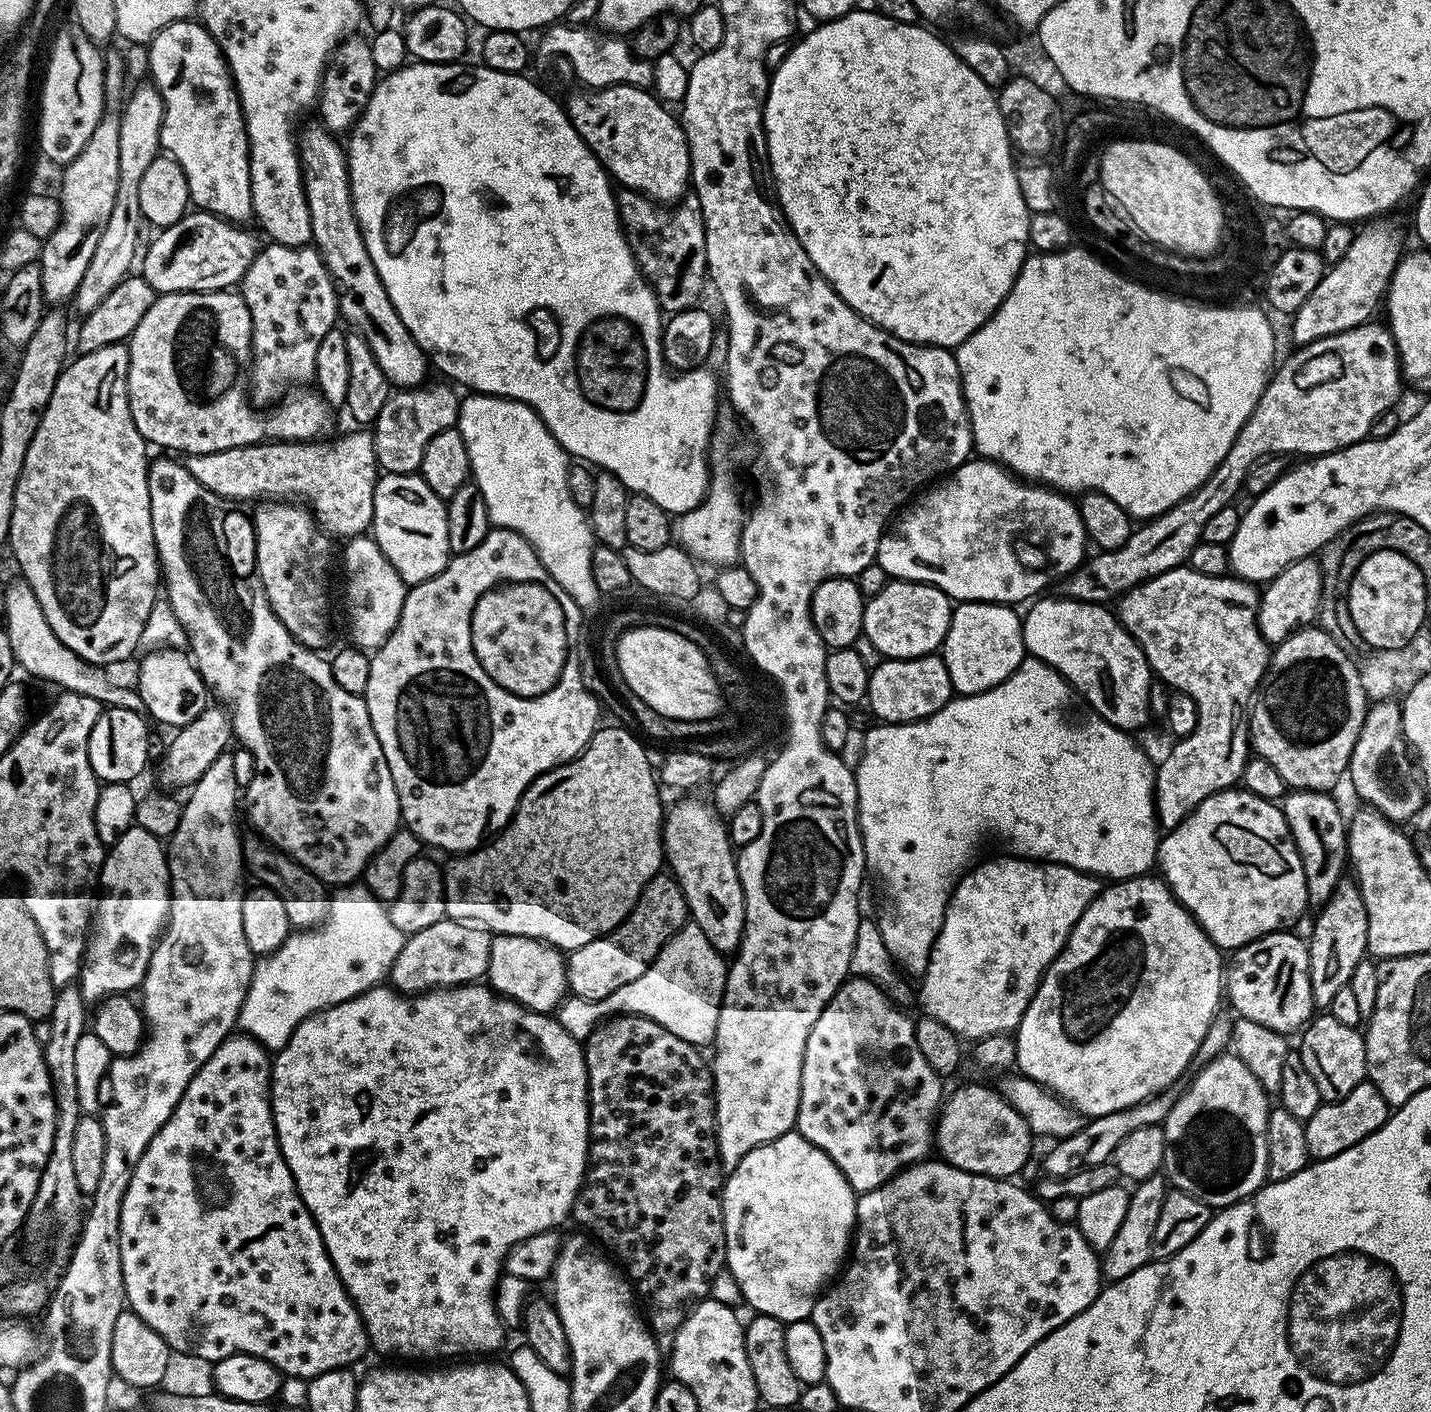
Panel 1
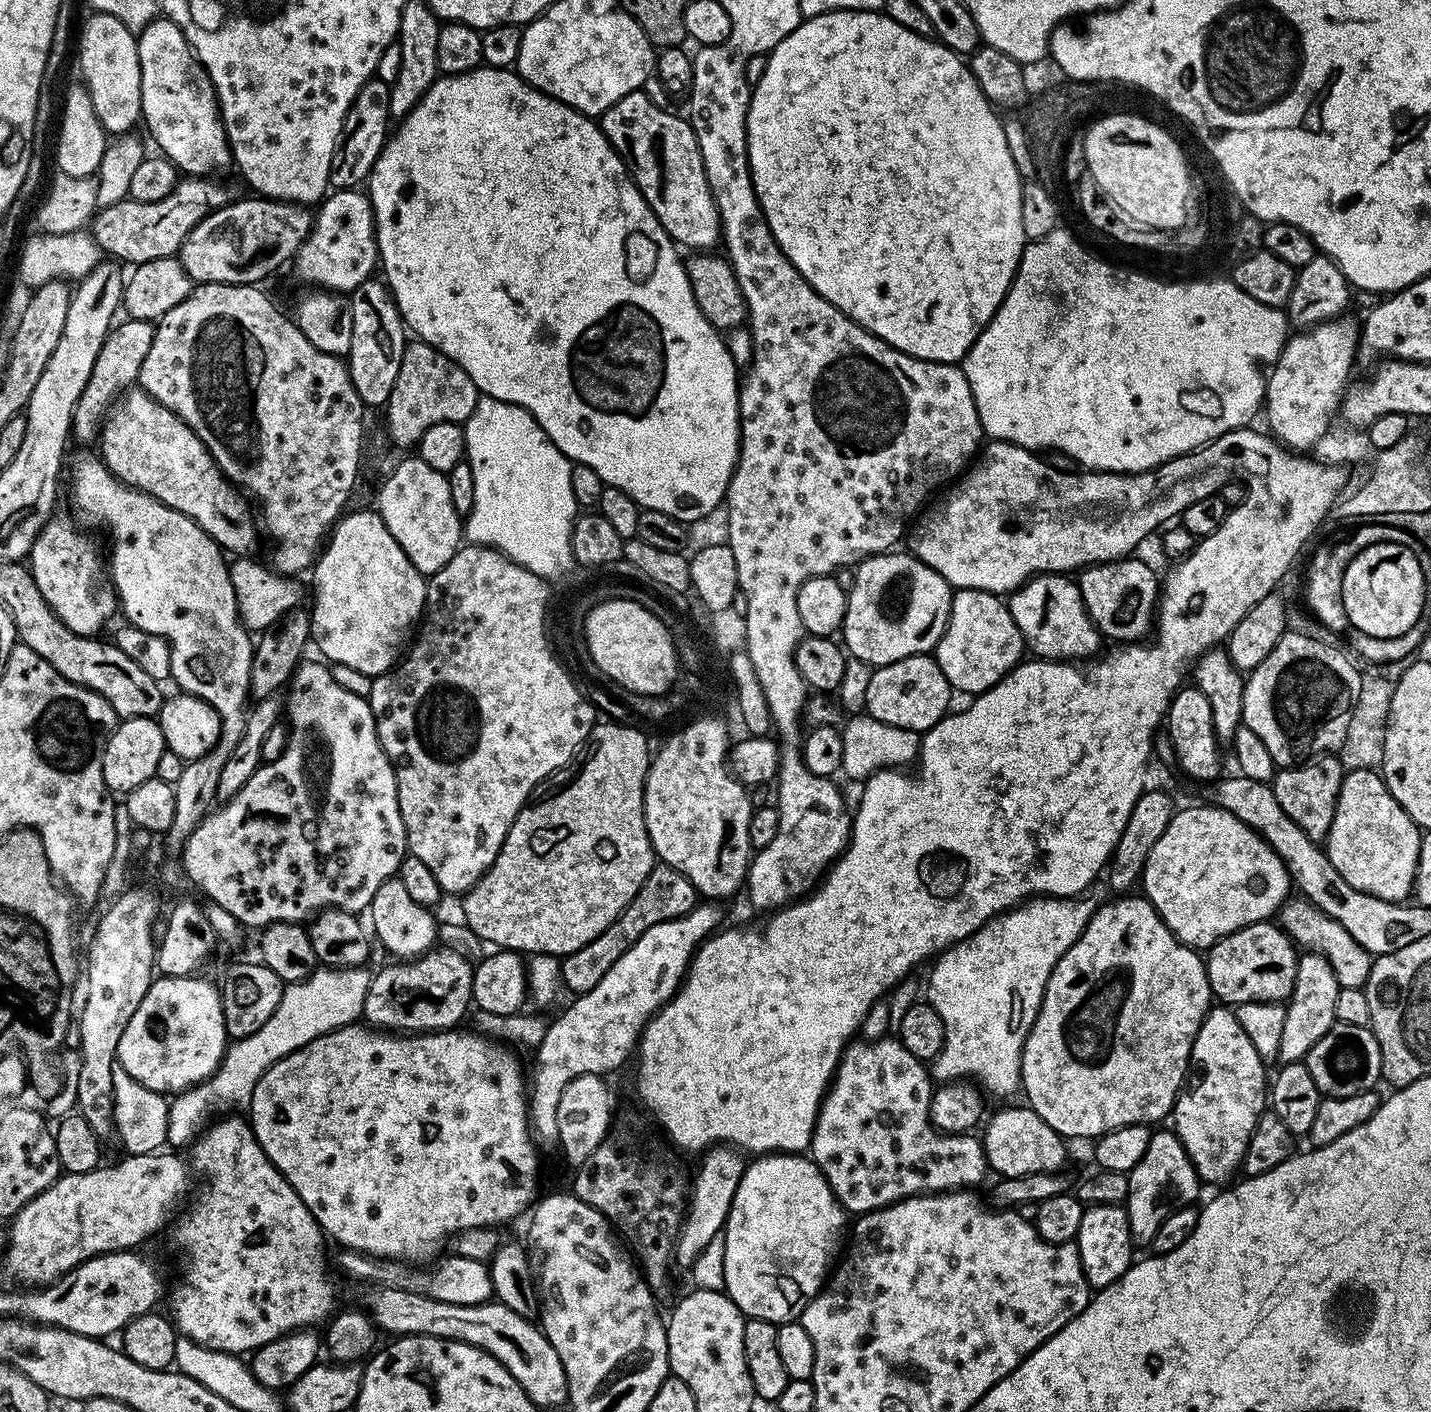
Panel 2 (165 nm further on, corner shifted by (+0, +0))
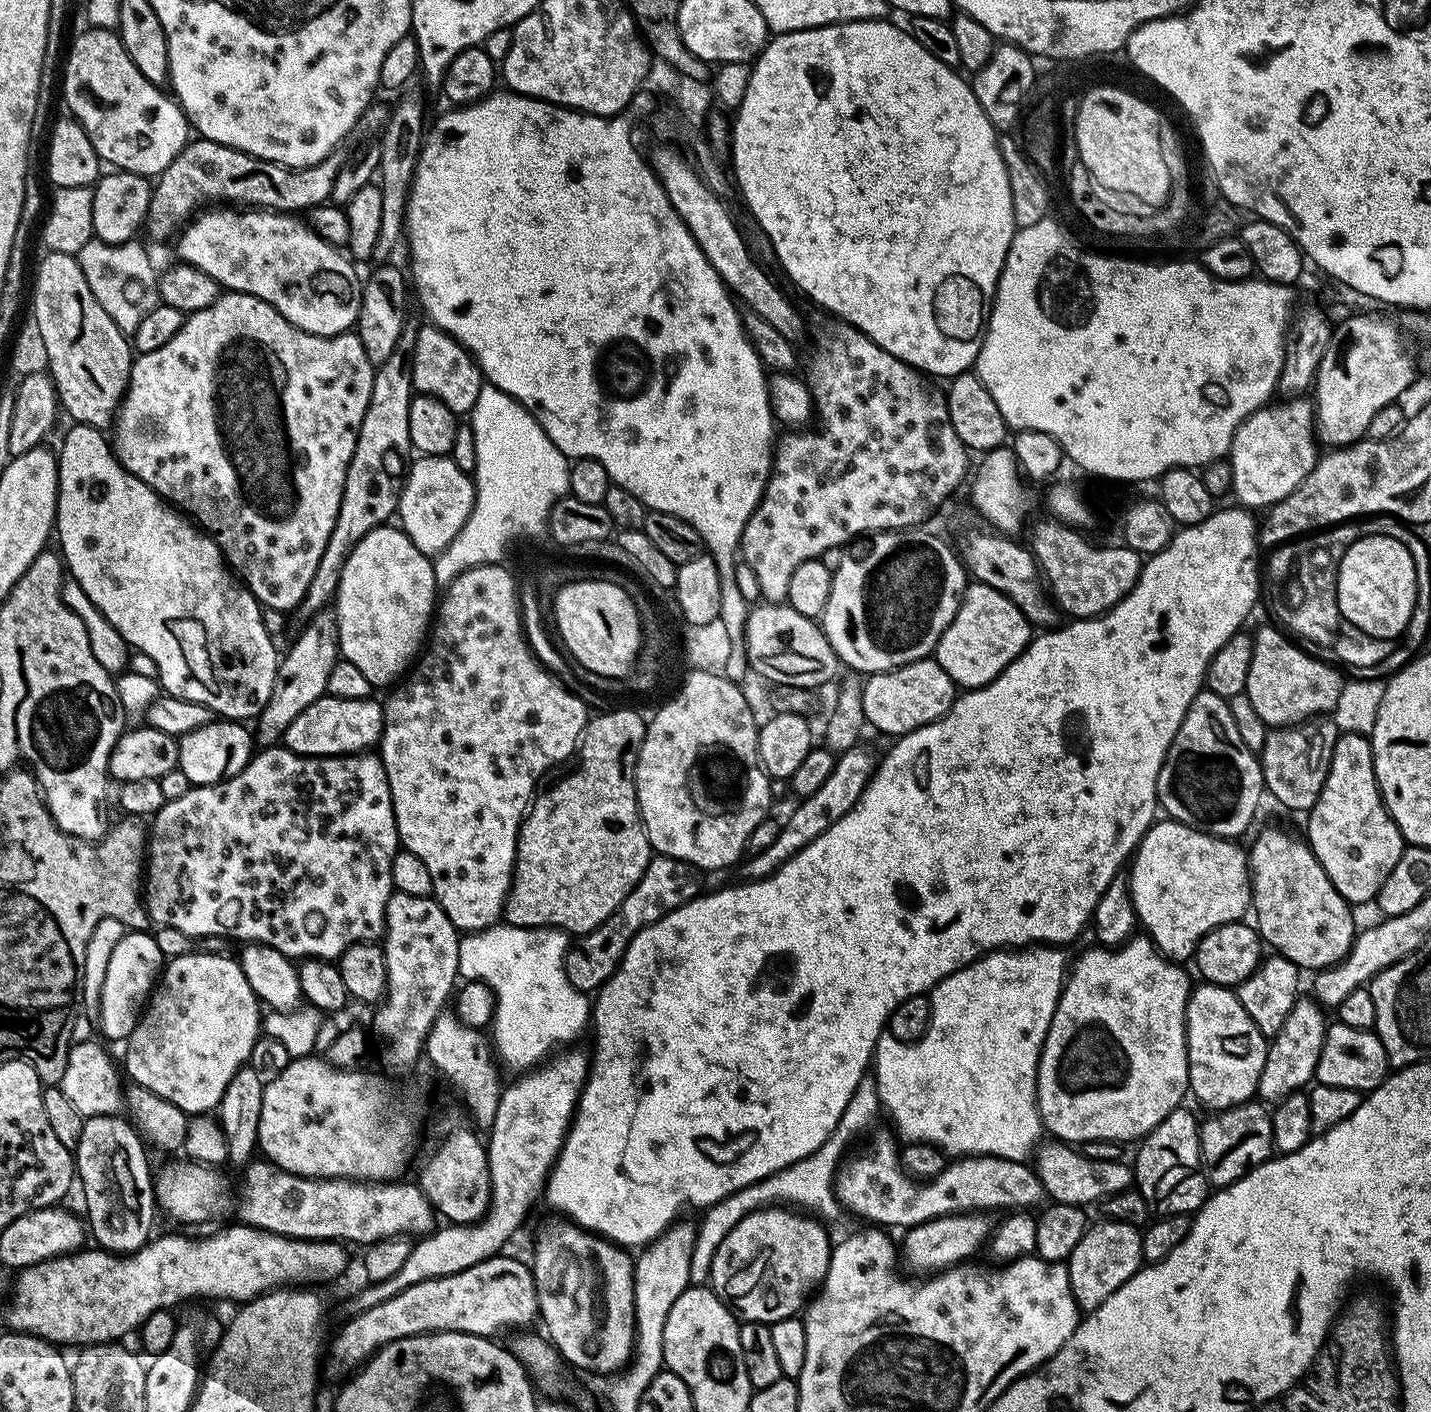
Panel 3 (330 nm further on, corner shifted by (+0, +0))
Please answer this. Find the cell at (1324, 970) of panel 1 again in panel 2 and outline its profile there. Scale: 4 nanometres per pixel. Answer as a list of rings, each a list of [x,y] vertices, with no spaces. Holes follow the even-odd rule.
[[[1308,950],[1296,961],[1296,977],[1292,994],[1286,1001],[1286,1022],[1282,1029],[1282,1042],[1278,1045],[1278,1060],[1281,1065],[1303,1061],[1309,1050],[1337,1023],[1334,1002],[1340,993],[1340,984],[1330,962],[1316,951]]]

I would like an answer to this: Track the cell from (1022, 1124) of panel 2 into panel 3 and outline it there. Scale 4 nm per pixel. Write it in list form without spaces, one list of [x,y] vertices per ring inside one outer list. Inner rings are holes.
[[[1051,1142],[1045,1143],[1035,1153],[1034,1171],[1040,1176],[1045,1193],[1058,1204],[1079,1204],[1089,1206],[1095,1202],[1103,1202],[1110,1194],[1121,1192],[1133,1187],[1134,1172],[1131,1167],[1124,1165],[1123,1159],[1099,1160],[1084,1155],[1083,1151],[1076,1152],[1071,1143]],[[1045,1147],[1045,1148],[1044,1148]],[[1044,1148],[1044,1149],[1043,1149]],[[1041,1151],[1041,1152],[1040,1152]],[[1040,1152],[1040,1153],[1039,1153]]]

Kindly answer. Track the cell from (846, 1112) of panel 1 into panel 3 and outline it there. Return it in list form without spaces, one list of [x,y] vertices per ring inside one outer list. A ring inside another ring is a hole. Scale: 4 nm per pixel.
[[[880,1132],[869,1142],[865,1152],[858,1153],[856,1157],[852,1157],[852,1154],[845,1155],[836,1170],[834,1185],[839,1207],[843,1211],[845,1208],[846,1211],[861,1216],[869,1225],[883,1226],[888,1230],[893,1230],[892,1228],[907,1230],[916,1224],[943,1216],[959,1216],[979,1211],[991,1213],[992,1208],[1032,1210],[1035,1209],[1035,1204],[1045,1203],[1046,1193],[1040,1176],[1027,1163],[1018,1160],[1003,1160],[997,1156],[966,1156],[945,1163],[944,1169],[933,1180],[917,1182],[904,1171],[904,1165],[900,1162],[900,1153],[897,1137],[892,1134],[887,1136],[886,1133]]]

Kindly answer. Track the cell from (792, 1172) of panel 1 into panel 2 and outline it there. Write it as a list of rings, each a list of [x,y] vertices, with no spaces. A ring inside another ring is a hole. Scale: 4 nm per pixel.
[[[764,1154],[753,1160],[756,1161],[745,1167],[742,1182],[738,1182],[728,1220],[724,1223],[724,1286],[728,1297],[745,1317],[768,1320],[779,1326],[801,1316],[808,1301],[824,1287],[833,1263],[832,1252],[841,1251],[840,1235],[846,1232],[846,1213],[820,1173],[820,1167],[807,1155]]]

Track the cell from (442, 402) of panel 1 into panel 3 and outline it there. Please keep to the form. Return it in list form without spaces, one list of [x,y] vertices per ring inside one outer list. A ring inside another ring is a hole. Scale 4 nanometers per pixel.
[[[435,326],[416,329],[414,342],[414,366],[412,367],[412,387],[421,396],[433,396],[457,414],[471,413],[474,402],[482,387],[480,365],[472,359],[471,352],[458,341]]]

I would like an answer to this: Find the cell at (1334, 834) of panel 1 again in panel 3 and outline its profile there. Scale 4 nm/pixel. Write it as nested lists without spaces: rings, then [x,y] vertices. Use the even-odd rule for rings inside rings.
[[[1328,714],[1306,720],[1303,724],[1271,729],[1262,750],[1258,753],[1267,795],[1273,796],[1282,807],[1289,808],[1292,812],[1311,812],[1318,802],[1318,794],[1322,794],[1322,786],[1326,782],[1330,762],[1334,758],[1336,739],[1341,734]]]

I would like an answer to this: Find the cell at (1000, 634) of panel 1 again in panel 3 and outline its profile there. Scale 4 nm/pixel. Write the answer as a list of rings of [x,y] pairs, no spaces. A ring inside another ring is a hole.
[[[972,582],[965,587],[960,608],[936,643],[934,659],[961,689],[982,688],[995,680],[1005,666],[1028,647],[1033,636],[1033,625],[1028,623],[1022,610],[1018,610],[1006,594],[985,584]]]

